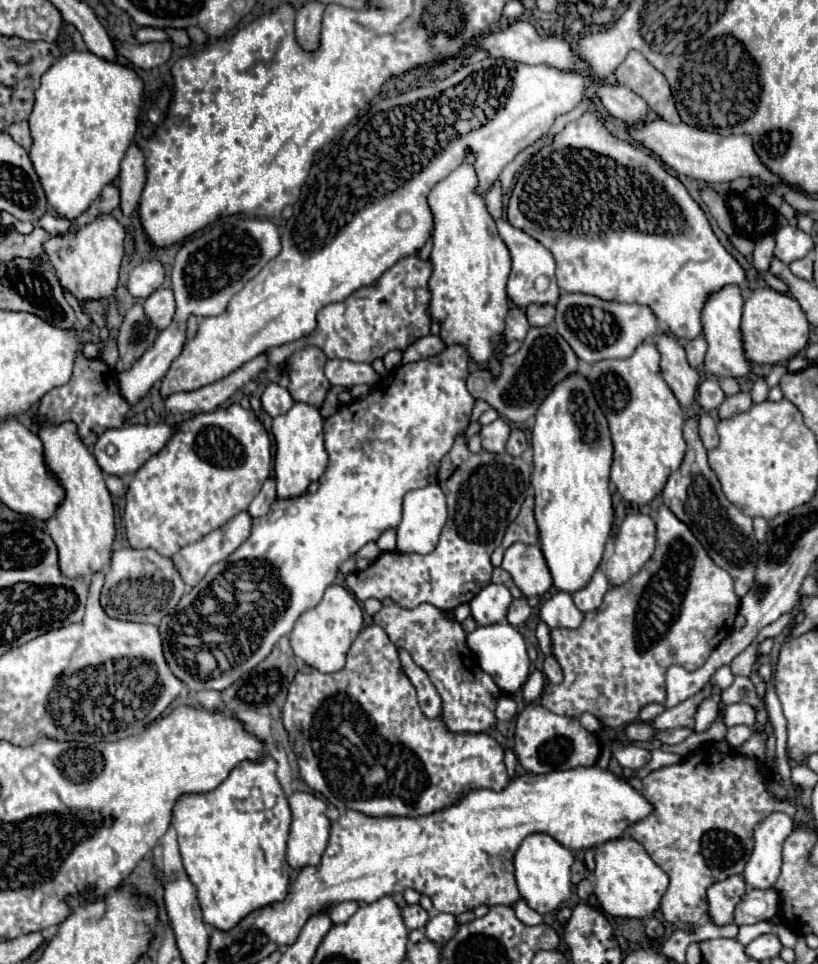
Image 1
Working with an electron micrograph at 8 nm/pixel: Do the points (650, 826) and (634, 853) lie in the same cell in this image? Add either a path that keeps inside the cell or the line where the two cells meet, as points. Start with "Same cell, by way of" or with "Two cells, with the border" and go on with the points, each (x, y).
Two cells, with the border (625, 835), (641, 843), (649, 857), (669, 876), (669, 886), (661, 899), (659, 913)

